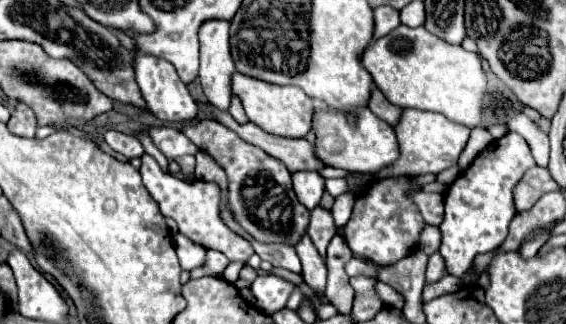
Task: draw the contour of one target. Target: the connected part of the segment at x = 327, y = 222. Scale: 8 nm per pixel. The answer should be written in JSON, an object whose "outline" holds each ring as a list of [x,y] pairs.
{"outline":[[[321,206],[313,208],[311,210],[311,220],[309,220],[309,226],[307,226],[307,234],[311,236],[319,254],[325,258],[325,248],[327,248],[329,240],[337,234],[331,210],[325,210]]]}

